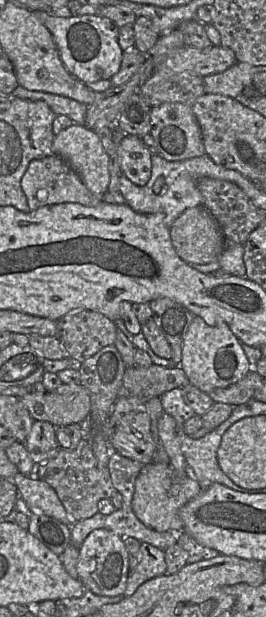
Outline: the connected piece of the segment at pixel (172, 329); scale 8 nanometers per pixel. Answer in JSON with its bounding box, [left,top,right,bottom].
[149,298,195,367]

